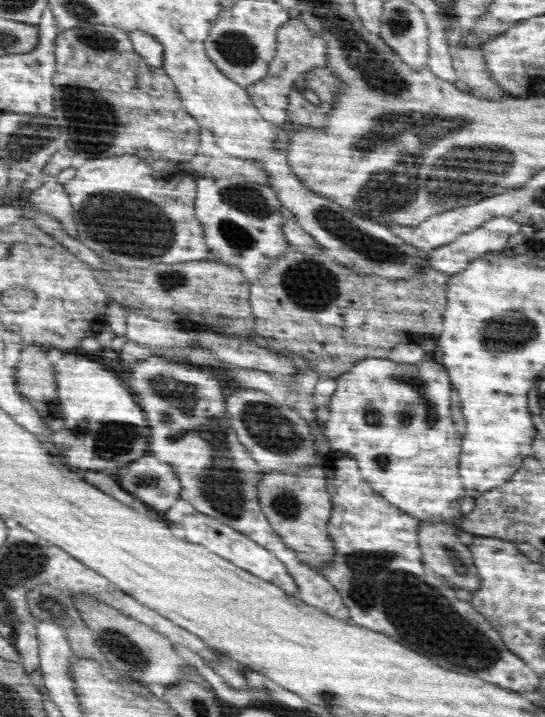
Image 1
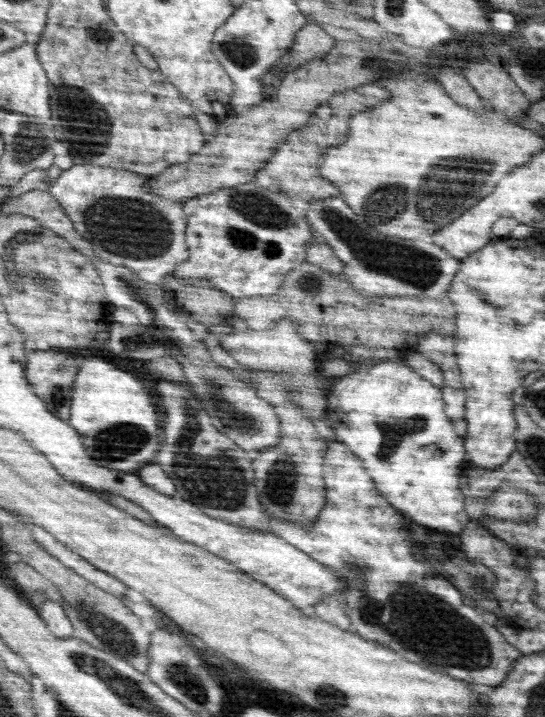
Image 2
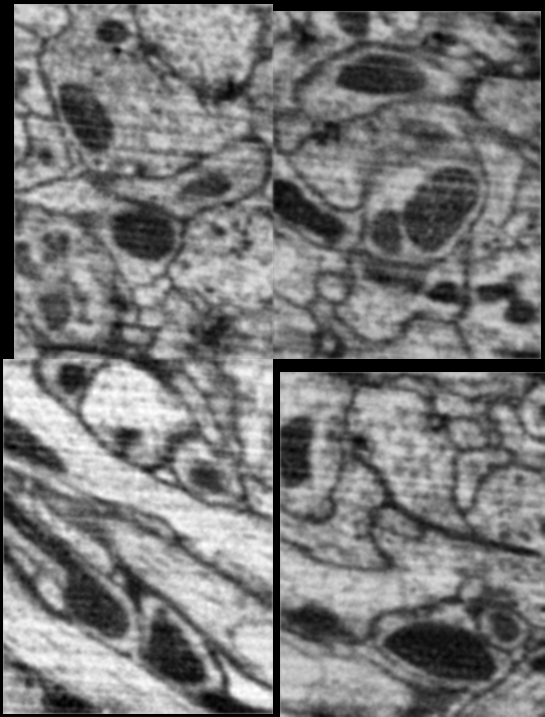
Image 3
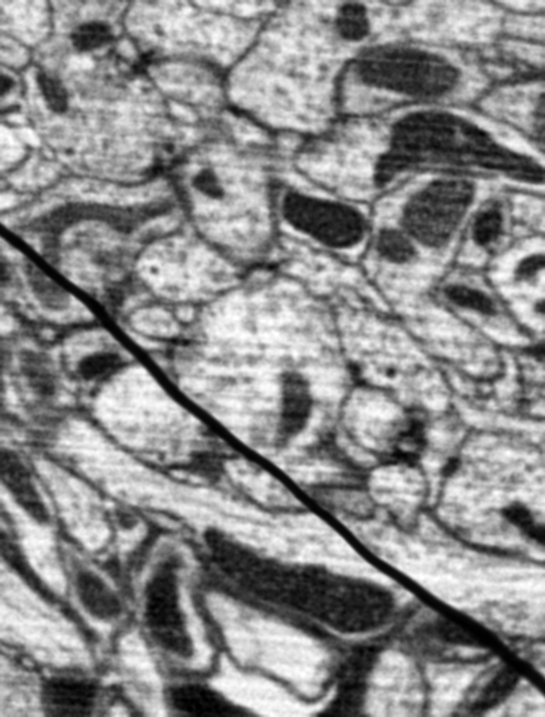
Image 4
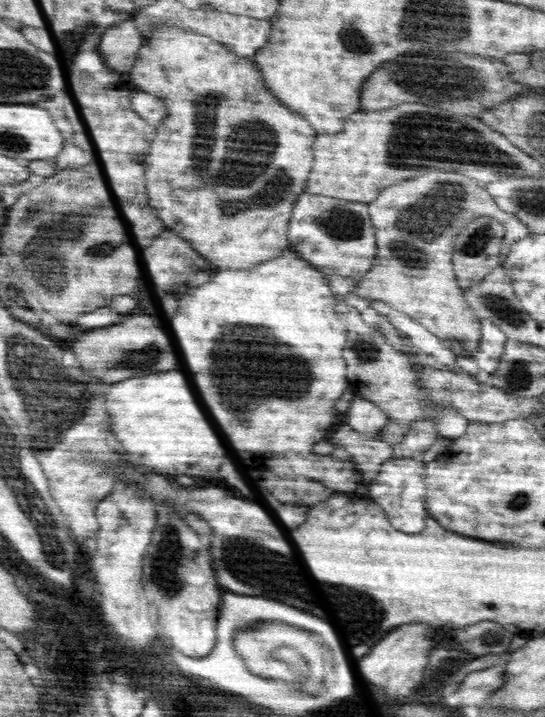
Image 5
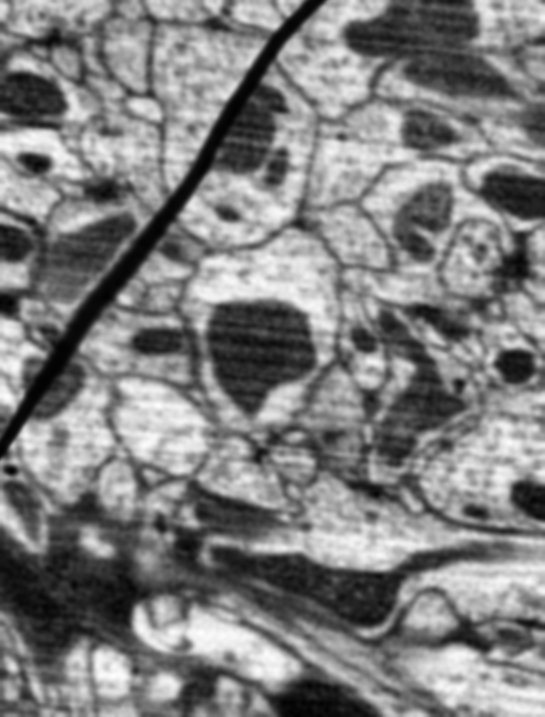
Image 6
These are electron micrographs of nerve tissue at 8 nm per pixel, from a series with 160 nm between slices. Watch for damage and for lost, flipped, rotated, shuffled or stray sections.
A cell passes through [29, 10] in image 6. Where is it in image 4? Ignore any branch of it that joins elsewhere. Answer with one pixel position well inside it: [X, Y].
[12, 2]

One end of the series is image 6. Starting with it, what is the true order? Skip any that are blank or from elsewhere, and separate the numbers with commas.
6, 5, 4, 3, 2, 1

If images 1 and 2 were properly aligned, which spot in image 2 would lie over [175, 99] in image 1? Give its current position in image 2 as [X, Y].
[175, 99]

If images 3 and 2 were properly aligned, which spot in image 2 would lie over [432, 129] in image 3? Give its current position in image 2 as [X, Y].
[436, 118]

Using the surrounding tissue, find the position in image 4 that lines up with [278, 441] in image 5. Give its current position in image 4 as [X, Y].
[283, 444]

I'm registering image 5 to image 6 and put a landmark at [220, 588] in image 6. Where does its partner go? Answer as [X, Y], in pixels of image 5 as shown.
[243, 587]

